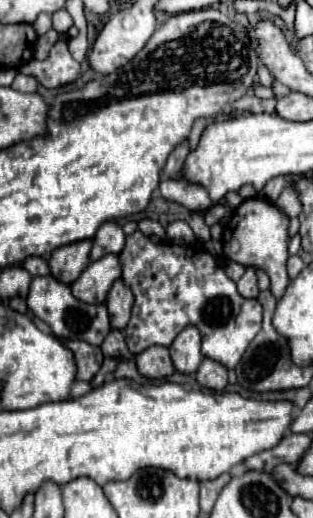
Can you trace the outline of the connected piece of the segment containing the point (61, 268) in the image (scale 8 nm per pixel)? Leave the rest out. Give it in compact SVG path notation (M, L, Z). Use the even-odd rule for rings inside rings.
M84 239L78 243L70 243L66 247L58 247L48 259L50 265L50 275L58 279L60 283L74 283L82 269L88 265L88 253L90 253L92 241Z

